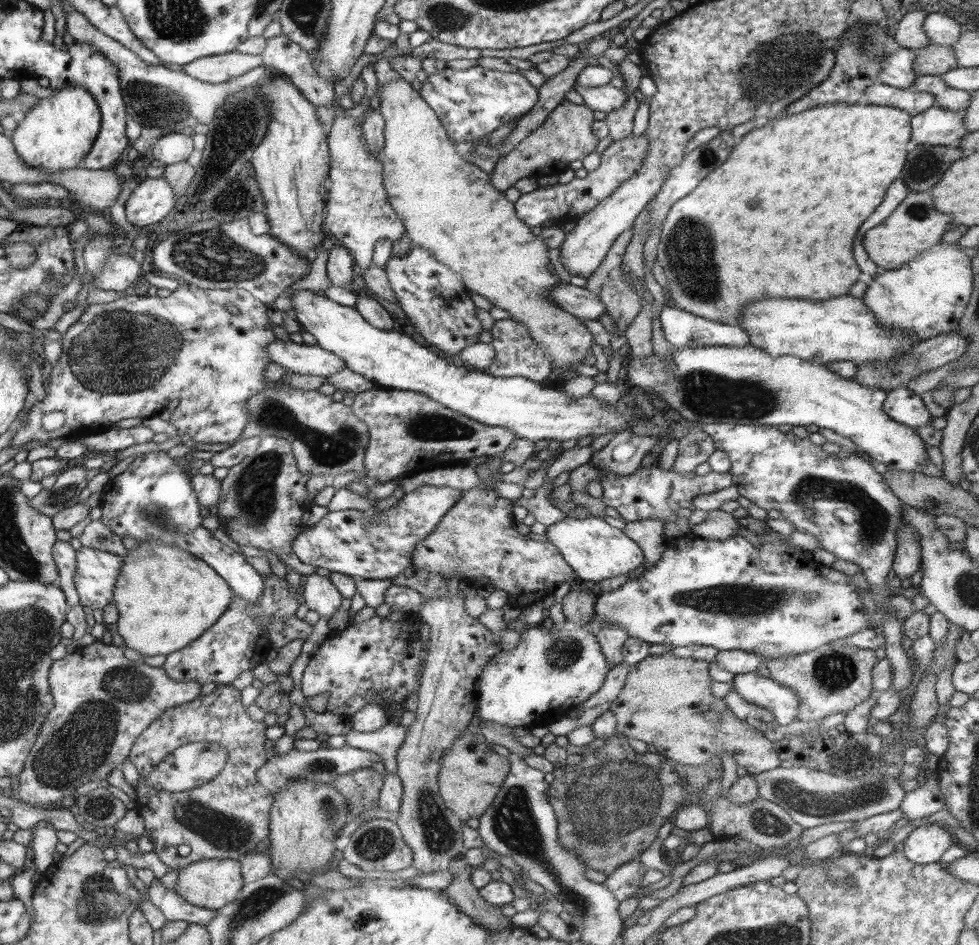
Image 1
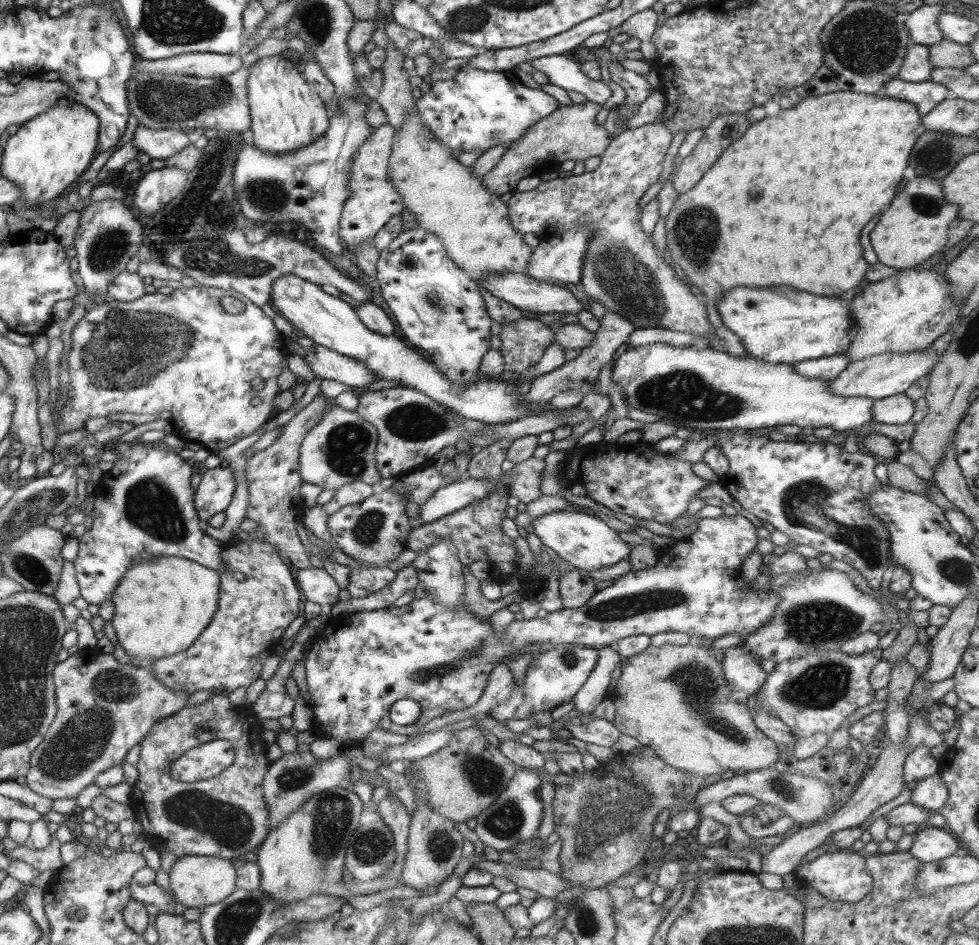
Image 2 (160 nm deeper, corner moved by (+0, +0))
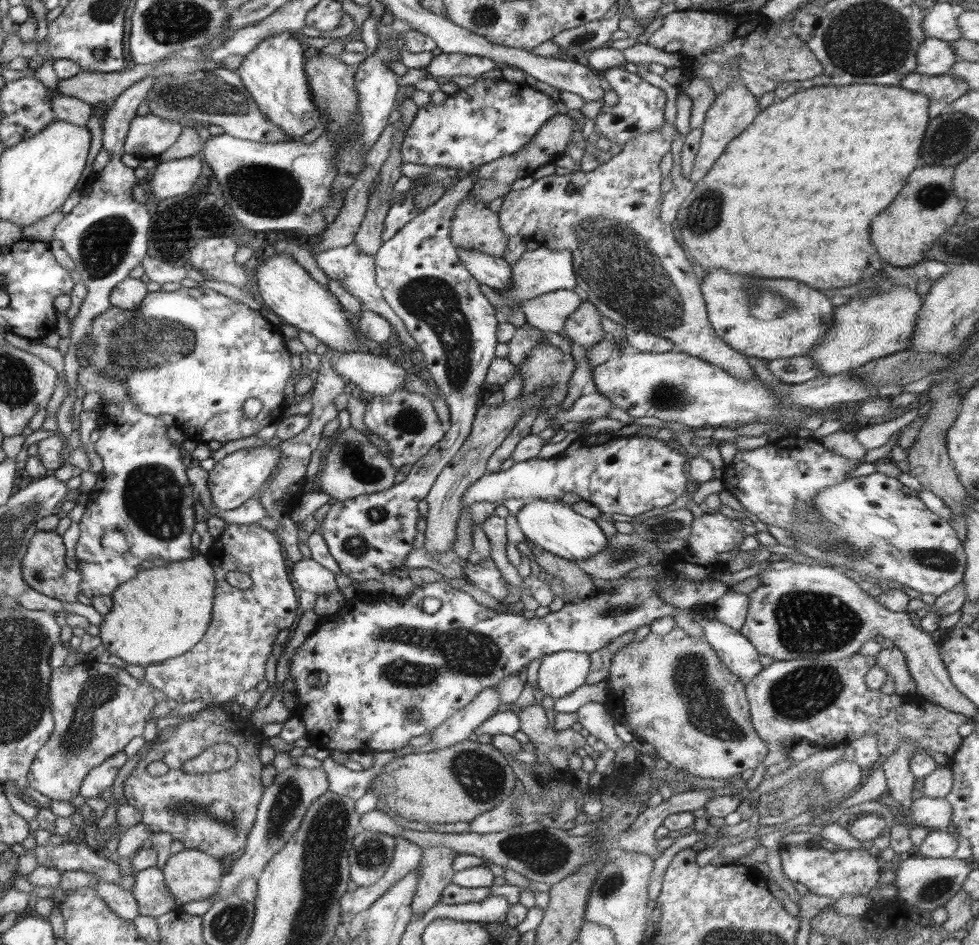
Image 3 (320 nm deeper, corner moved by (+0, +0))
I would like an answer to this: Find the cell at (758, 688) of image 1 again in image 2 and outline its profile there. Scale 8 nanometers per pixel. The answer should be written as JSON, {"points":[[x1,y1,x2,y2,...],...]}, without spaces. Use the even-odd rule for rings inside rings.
{"points":[[744,644,722,649,724,660,721,665,726,680,737,693,745,692,748,697,759,692,767,673,760,663,751,657]]}

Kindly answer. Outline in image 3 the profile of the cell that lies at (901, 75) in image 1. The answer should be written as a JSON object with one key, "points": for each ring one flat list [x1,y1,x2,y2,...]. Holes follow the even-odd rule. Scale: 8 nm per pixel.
{"points":[[928,37,918,47,916,56,916,74,922,76,947,75,954,63,960,58,954,54,951,42,944,42,934,37]]}

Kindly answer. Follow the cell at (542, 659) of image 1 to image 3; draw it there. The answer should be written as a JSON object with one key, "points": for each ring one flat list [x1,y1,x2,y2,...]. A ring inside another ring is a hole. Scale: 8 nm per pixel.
{"points":[[555,652,543,656,538,671,539,688,552,698,562,698,586,685,590,655,586,652]]}

